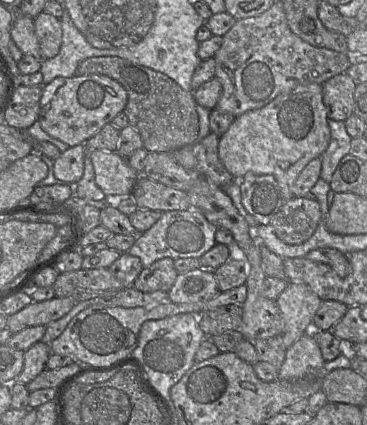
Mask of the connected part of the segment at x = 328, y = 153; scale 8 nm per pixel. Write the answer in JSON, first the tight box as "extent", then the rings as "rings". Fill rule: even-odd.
{"extent":[320,120,351,183],"rings":[[[328,120],[331,139],[327,149],[321,155],[320,179],[329,183],[341,159],[350,154],[351,136],[343,121]]]}

